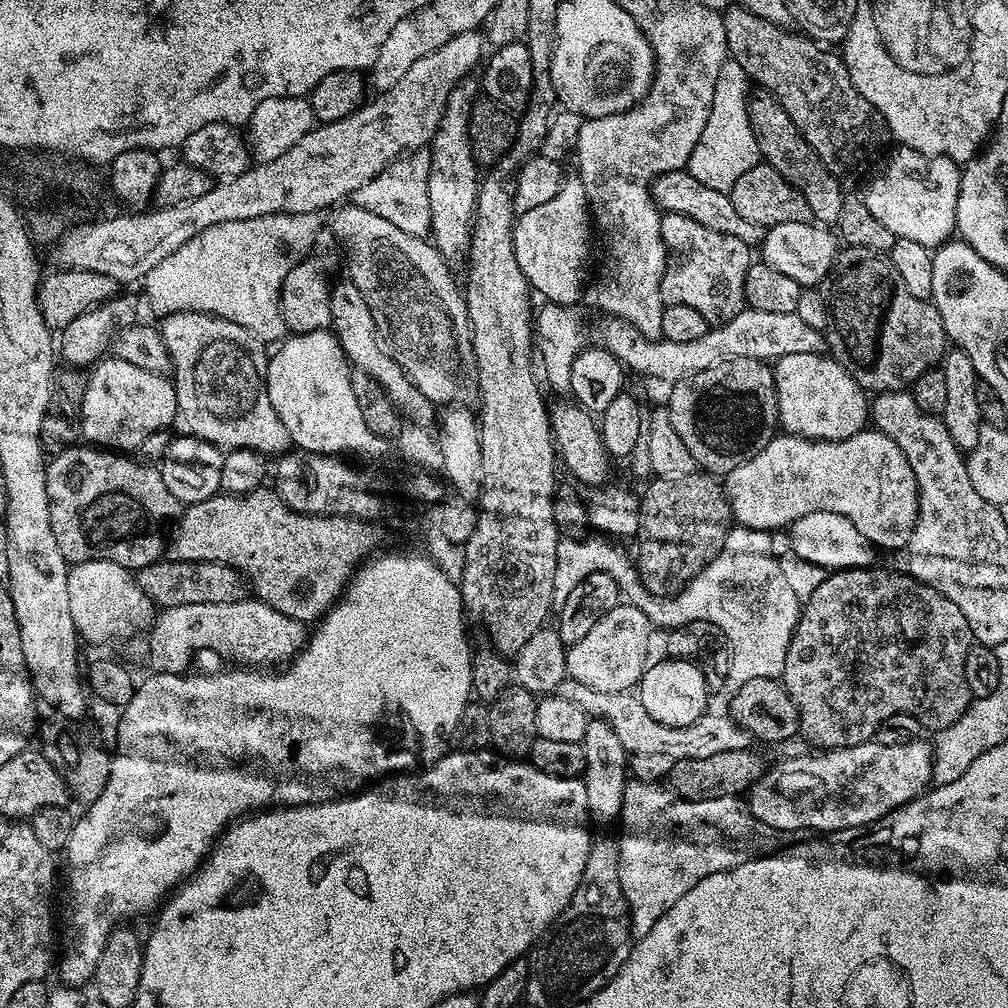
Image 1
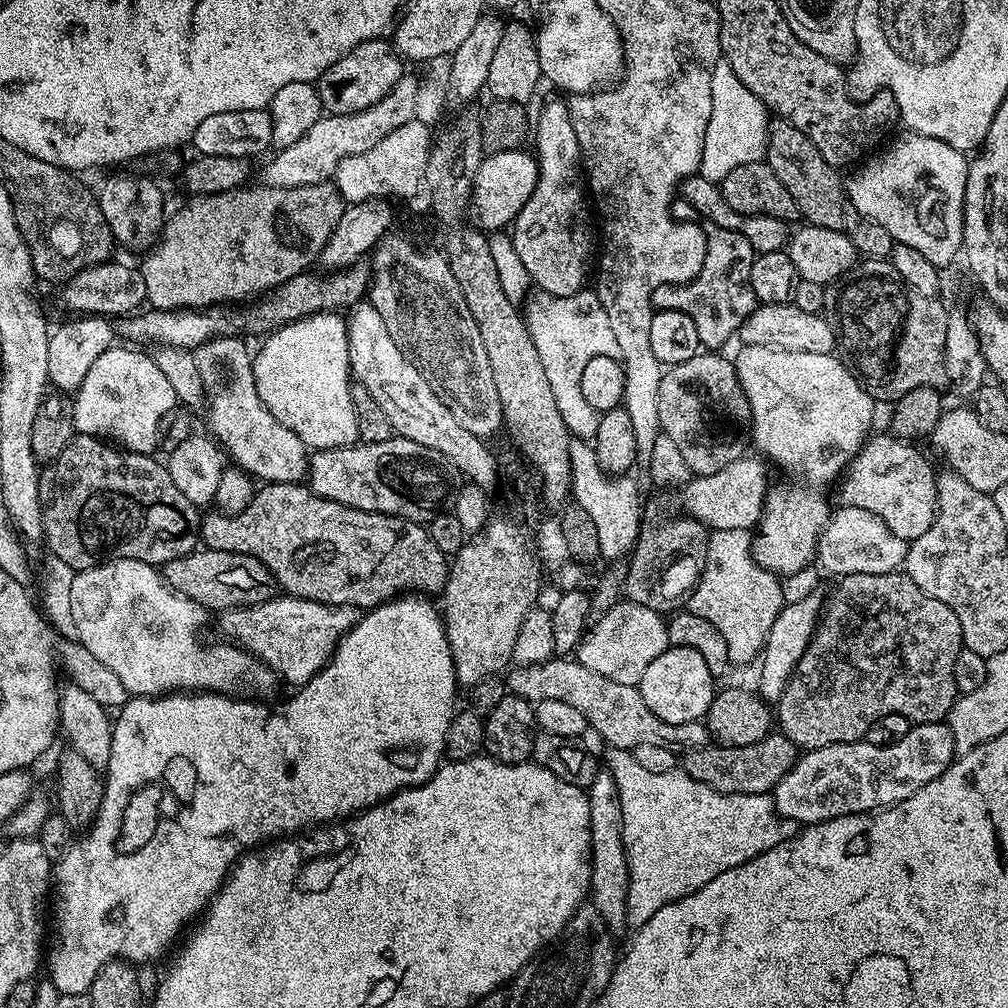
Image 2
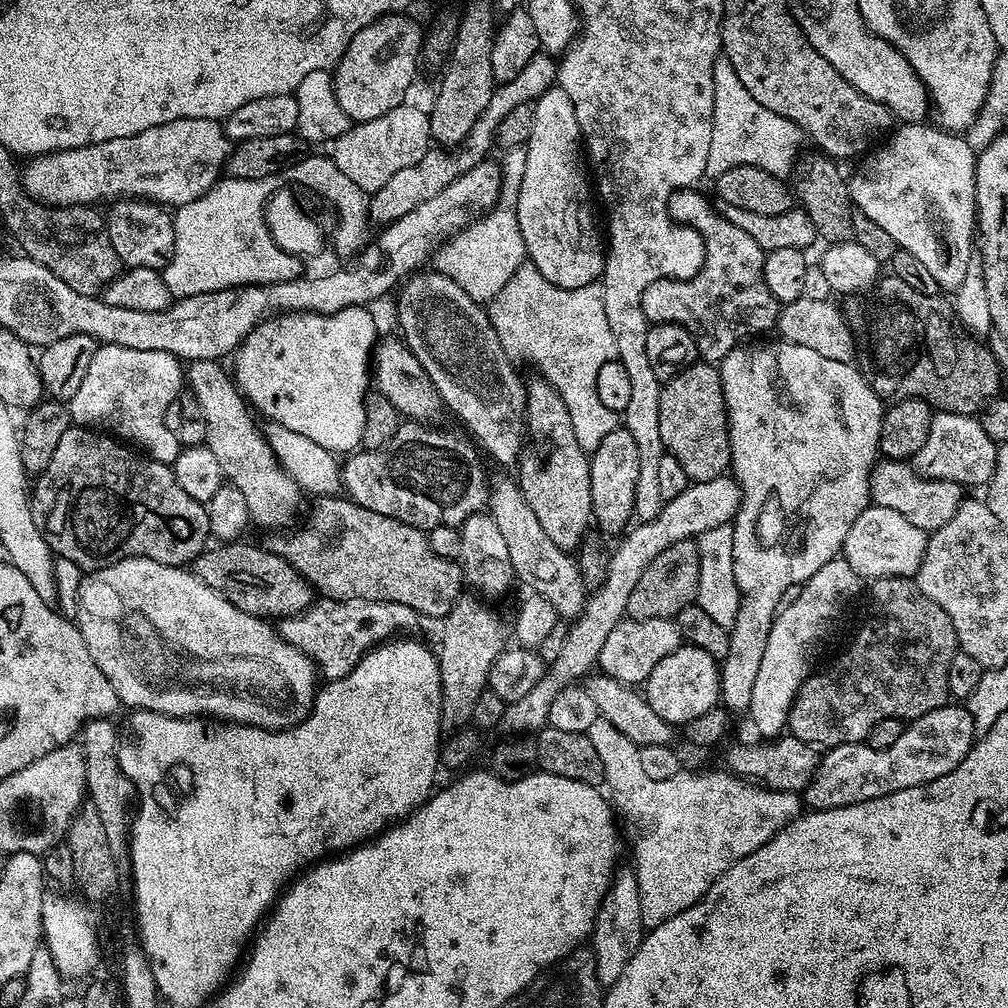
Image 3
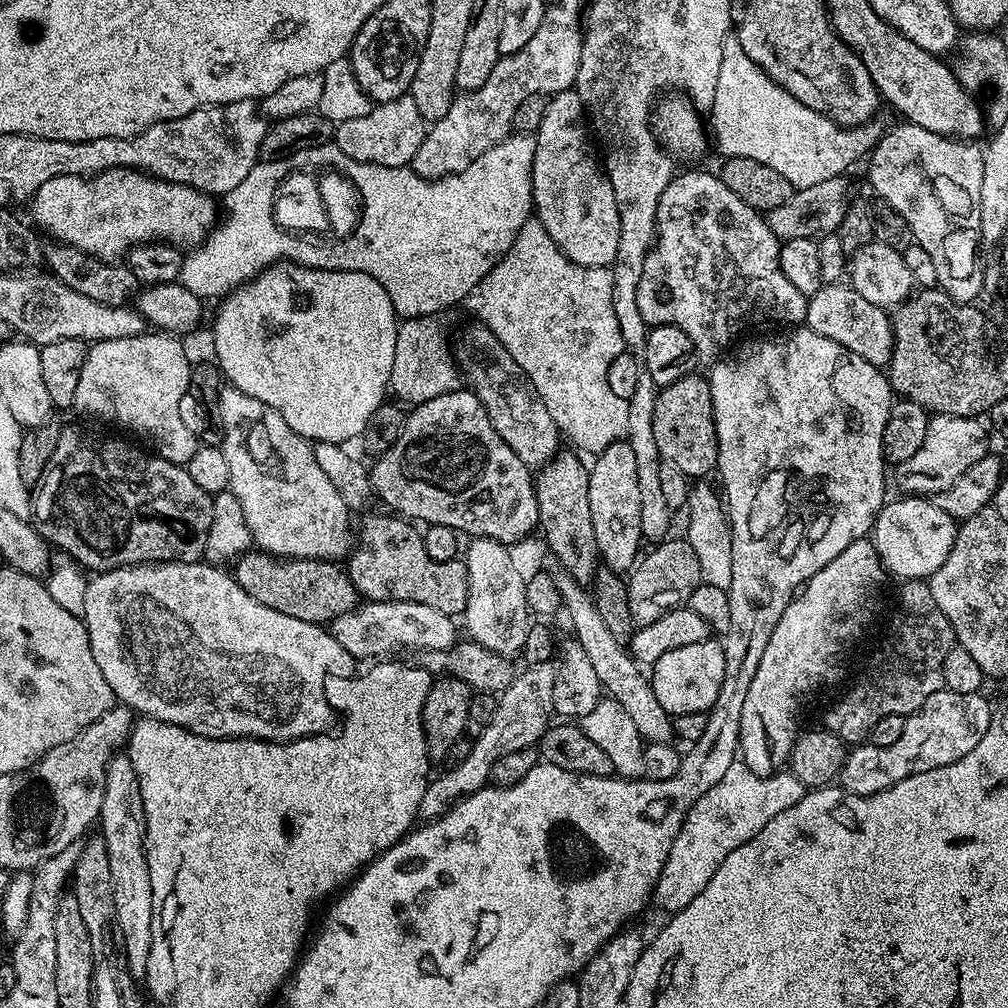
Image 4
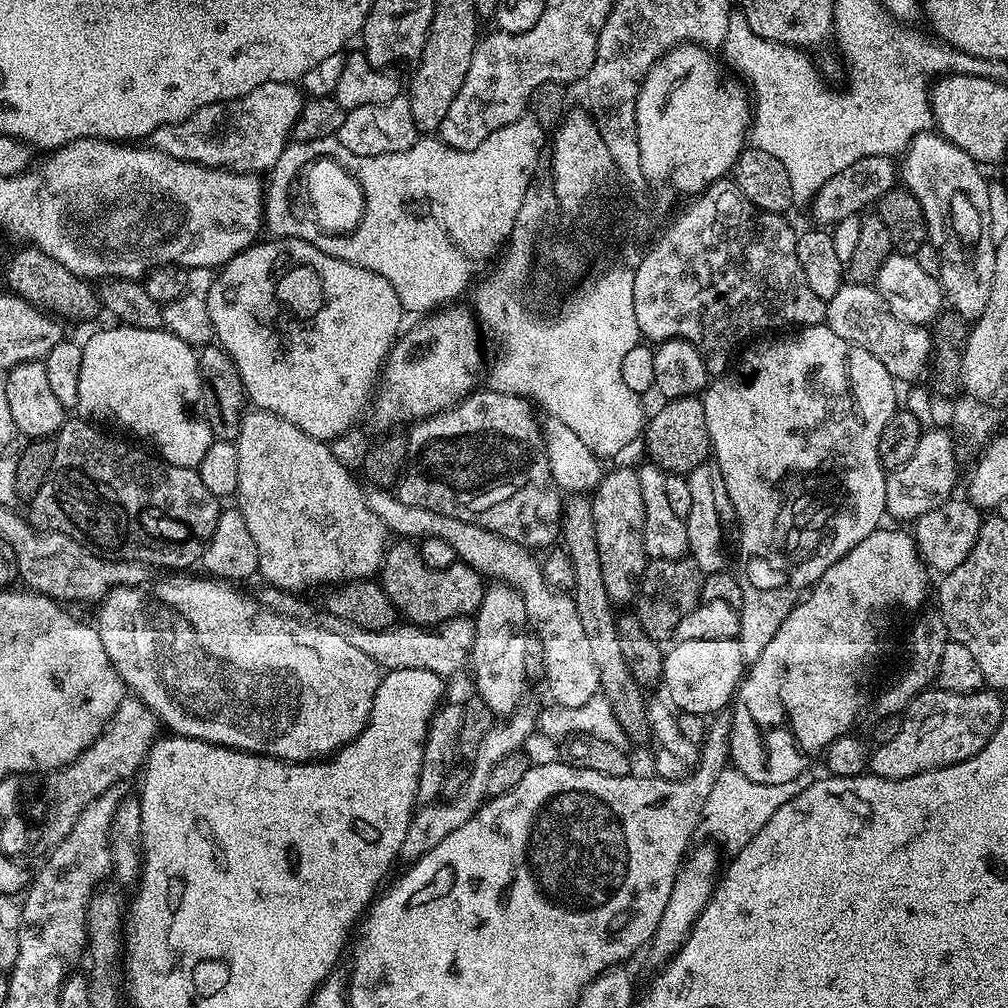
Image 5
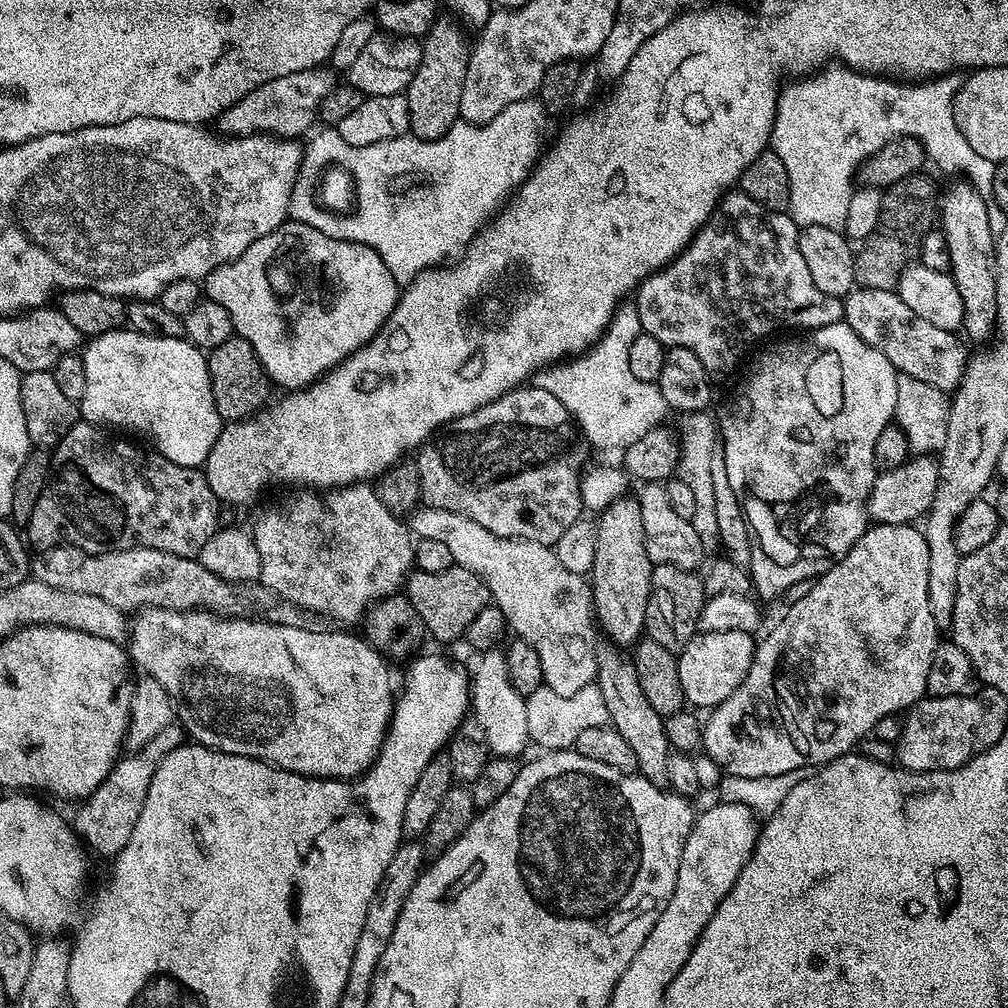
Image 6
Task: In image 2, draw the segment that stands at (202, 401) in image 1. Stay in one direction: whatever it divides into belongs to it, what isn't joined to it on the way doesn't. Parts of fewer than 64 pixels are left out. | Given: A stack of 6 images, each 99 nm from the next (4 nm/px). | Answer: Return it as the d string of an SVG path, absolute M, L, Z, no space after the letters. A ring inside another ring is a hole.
M216 336L194 352L196 365L204 379L206 413L208 412L208 420L216 431L215 439L223 445L230 456L232 454L236 459L233 461L253 477L270 484L301 483L308 475L309 449L298 438L298 434L282 426L282 422L278 422L278 418L274 418L274 414L270 414L270 410L262 402L252 369L254 356L251 351L248 353L248 348L244 344L247 343L239 336Z

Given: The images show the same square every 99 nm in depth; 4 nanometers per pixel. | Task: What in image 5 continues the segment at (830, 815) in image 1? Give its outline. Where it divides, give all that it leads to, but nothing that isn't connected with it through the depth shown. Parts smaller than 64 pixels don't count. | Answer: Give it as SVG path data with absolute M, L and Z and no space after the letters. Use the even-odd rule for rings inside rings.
M939 690L921 692L910 701L900 716L902 730L898 730L897 736L890 742L875 745L871 753L871 775L901 780L969 760L984 749L986 742L990 742L1006 718L1004 704L996 696L999 695L992 690L981 690L974 694Z

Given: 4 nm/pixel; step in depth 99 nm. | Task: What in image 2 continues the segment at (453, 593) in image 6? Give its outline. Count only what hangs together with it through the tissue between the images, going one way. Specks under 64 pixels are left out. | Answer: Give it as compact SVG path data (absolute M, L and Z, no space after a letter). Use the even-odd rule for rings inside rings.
M265 483L250 506L233 516L212 510L200 521L200 538L203 547L258 558L287 595L323 604L348 604L352 608L371 610L405 594L443 593L448 581L449 557L434 546L434 538L430 538L423 523L381 512L358 510L342 502L315 496L312 489L303 483Z

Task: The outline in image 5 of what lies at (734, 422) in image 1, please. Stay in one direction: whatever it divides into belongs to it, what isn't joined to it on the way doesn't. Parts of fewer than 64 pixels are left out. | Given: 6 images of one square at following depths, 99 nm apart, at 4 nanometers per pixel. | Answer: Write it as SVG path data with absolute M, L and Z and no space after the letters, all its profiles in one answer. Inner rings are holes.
M683 396L661 403L661 408L649 415L642 432L647 459L659 466L665 474L687 474L709 459L710 445L706 430L706 410L700 396Z

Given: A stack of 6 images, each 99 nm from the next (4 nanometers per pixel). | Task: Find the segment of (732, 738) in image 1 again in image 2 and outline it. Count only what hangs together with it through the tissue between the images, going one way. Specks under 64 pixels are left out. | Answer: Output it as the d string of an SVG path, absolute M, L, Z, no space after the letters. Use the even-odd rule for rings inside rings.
M553 658L541 664L513 667L507 673L506 688L511 695L533 702L557 700L574 706L574 710L582 710L589 729L593 733L596 731L605 740L605 745L614 748L631 750L638 746L663 746L671 752L685 754L710 744L707 723L698 720L677 724L662 722L662 718L642 702L639 687L610 682L610 678L602 678L602 674L582 666L576 658Z

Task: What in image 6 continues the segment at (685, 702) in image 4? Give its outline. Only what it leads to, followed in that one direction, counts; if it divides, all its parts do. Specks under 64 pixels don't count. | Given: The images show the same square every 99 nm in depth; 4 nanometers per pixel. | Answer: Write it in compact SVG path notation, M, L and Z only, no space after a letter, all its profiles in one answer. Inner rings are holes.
M738 630L700 632L692 637L685 648L680 649L676 656L678 682L685 701L693 709L717 708L723 700L730 698L730 694L734 694L734 690L738 690L738 686L750 670L756 653L756 644L752 639L749 633Z

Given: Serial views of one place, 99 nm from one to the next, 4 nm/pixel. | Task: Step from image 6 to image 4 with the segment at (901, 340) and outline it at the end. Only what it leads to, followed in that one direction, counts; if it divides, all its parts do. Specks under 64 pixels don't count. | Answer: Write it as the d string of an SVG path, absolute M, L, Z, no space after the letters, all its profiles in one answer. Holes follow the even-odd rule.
M843 283L824 284L808 300L807 331L833 340L846 352L877 366L887 365L894 347L894 324L885 309L866 302L850 286Z

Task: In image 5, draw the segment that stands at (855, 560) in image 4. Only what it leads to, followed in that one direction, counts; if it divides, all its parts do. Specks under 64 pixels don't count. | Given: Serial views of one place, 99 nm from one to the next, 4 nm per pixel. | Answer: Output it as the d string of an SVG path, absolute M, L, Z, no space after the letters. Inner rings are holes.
M887 526L862 538L858 546L834 562L790 614L786 614L782 626L778 626L778 634L770 638L766 650L758 654L740 681L730 712L732 729L728 735L728 754L731 767L746 774L750 782L781 784L800 780L800 756L823 753L835 739L849 735L864 708L864 679L880 652L880 639L899 612L916 614L925 607L928 576L929 569L920 559L915 539L909 533L907 536Z

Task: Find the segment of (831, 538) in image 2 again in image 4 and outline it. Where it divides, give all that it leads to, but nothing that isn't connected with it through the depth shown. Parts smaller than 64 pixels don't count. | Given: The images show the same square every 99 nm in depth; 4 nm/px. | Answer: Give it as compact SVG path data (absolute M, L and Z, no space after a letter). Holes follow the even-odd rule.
M905 495L904 500L889 499L876 516L870 533L870 543L880 557L880 563L901 581L931 578L940 569L956 541L958 522L940 511L935 503L924 498Z

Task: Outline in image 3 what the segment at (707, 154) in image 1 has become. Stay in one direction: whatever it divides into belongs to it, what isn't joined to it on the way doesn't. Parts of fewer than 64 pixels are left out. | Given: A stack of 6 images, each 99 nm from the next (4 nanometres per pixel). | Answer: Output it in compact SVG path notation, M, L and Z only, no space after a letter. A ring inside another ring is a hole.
M727 58L716 59L712 137L705 177L721 176L726 174L726 170L734 170L734 166L758 166L775 176L787 177L787 172L791 173L797 167L796 155L800 152L800 143L805 143L805 140L798 125L782 118L782 114L774 114L774 110L766 110L766 106L762 106L748 93Z

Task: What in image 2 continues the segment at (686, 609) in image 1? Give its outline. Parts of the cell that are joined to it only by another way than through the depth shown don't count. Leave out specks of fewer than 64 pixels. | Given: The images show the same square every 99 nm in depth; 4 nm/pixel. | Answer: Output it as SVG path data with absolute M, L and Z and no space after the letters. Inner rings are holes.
M735 528L734 530L715 530L708 537L708 557L700 581L696 589L688 597L687 611L698 614L698 618L706 618L706 622L714 622L718 626L722 638L730 646L730 658L733 665L748 664L763 653L764 644L768 641L770 628L774 620L785 606L781 577L775 572L766 570L752 557L752 542L754 536L749 529Z

